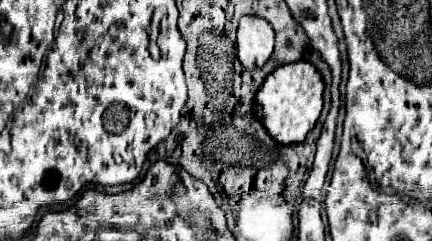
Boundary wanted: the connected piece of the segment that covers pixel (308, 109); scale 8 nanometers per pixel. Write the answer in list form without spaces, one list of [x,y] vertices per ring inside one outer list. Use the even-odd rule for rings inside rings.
[[[297,61],[289,65],[279,65],[261,83],[255,93],[257,119],[263,123],[267,133],[281,145],[303,143],[307,133],[315,127],[323,107],[323,79],[319,71],[307,63]]]

